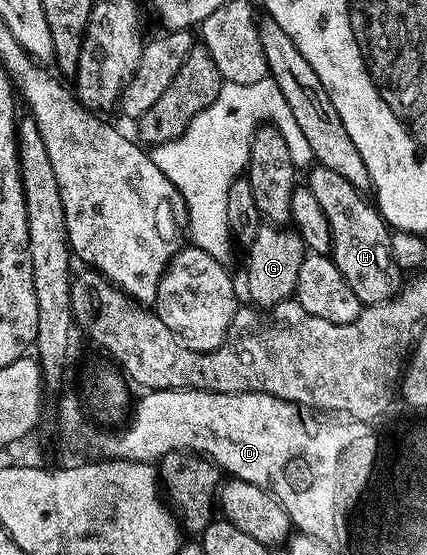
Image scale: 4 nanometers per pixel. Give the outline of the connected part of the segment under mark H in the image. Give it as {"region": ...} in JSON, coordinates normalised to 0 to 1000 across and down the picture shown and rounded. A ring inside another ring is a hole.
{"region":[[[731,301],[731,310],[714,323],[717,339],[733,346],[752,371],[775,416],[773,463],[789,486],[817,508],[827,530],[836,530],[843,550],[890,548],[918,541],[939,517],[939,486],[916,463],[918,413],[911,409],[885,373],[859,360],[843,341],[829,339],[799,314],[768,303]]]}

